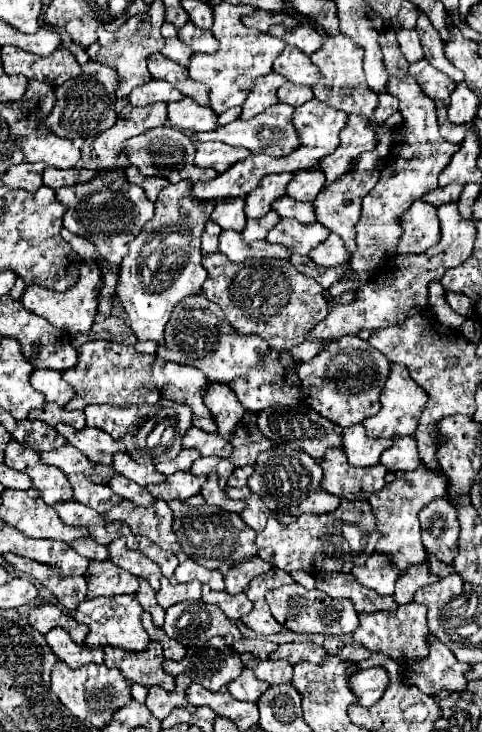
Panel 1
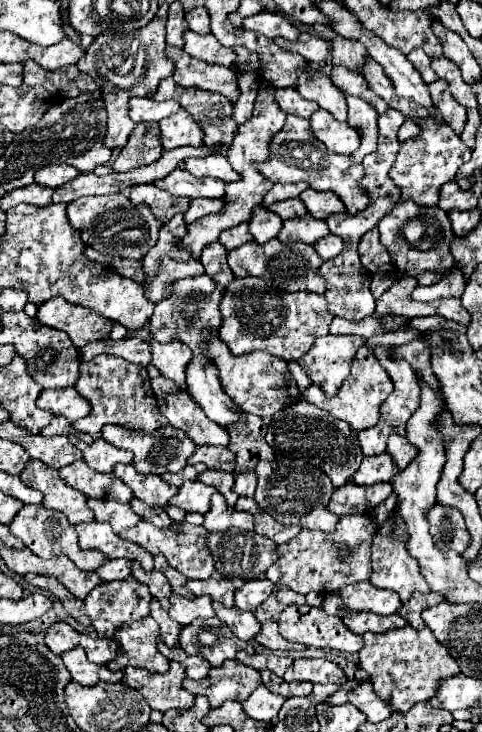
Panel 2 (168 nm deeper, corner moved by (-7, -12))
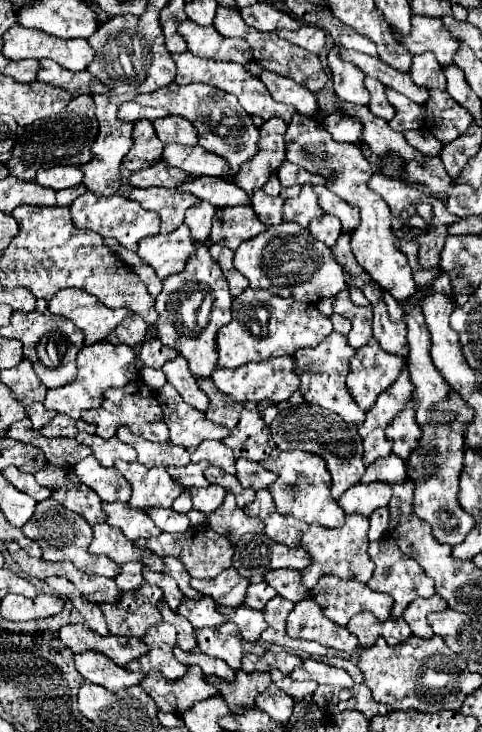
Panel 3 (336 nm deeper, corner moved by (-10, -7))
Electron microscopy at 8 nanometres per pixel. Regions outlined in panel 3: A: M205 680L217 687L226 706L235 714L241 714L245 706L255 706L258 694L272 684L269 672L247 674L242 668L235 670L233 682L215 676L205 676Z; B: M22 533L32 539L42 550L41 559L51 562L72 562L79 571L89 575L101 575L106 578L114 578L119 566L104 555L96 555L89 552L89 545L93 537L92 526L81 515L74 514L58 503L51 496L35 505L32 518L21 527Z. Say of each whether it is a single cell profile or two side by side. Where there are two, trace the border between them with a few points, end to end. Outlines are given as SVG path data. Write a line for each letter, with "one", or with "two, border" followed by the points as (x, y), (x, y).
A: one
B: one

